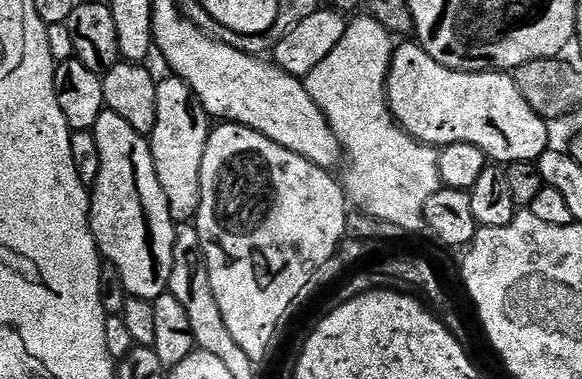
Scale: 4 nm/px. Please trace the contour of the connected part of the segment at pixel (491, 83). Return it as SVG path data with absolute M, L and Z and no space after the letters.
M410 42L396 49L385 78L385 99L393 119L414 140L434 149L442 150L453 143L470 143L485 152L490 161L501 166L521 164L524 160L536 162L544 152L550 151L550 126L535 109L525 101L518 88L518 81L503 72L456 72L444 68L421 49L420 44Z

